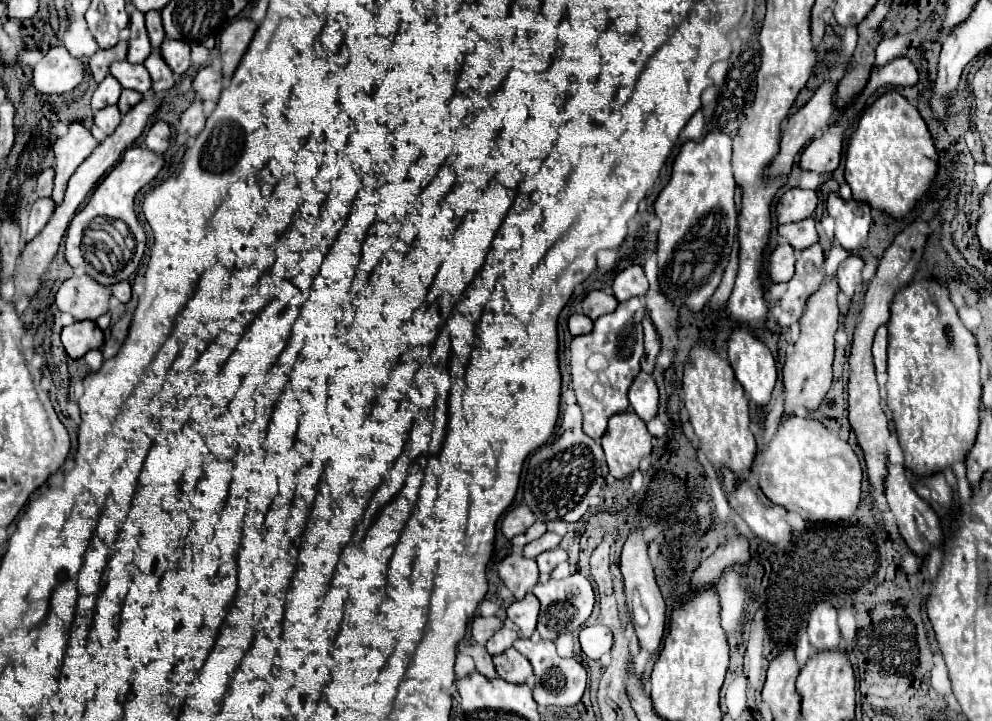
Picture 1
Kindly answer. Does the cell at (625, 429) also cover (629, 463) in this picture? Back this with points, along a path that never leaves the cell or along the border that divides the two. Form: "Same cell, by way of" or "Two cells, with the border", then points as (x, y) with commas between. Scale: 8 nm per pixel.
Same cell, by way of (628, 446)

